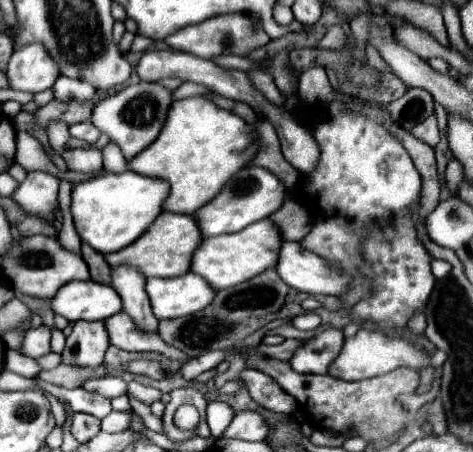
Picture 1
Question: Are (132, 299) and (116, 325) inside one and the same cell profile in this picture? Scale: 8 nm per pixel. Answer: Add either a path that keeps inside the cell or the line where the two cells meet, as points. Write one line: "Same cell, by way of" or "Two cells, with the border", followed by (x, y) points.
Two cells, with the border (122, 311), (125, 312), (125, 314), (128, 314), (133, 319), (135, 326), (140, 331), (146, 332), (148, 335), (151, 335), (152, 333), (158, 333)

